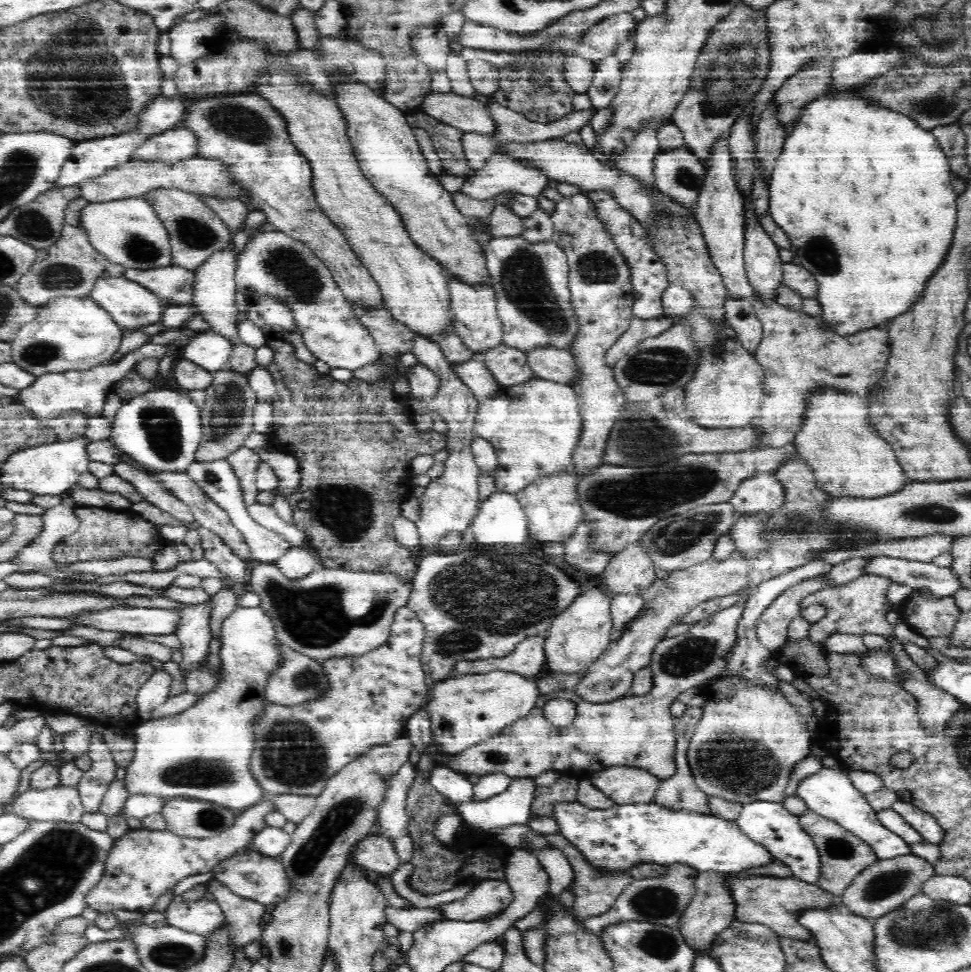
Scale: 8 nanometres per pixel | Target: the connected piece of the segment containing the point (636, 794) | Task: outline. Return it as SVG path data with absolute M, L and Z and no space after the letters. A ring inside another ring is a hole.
M628 766L609 767L588 778L594 787L608 795L616 805L653 804L654 794L661 785L661 778L657 775Z

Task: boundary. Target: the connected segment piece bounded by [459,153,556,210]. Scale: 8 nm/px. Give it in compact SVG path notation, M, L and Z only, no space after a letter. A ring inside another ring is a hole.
M494 153L473 177L469 177L468 180L466 180L459 192L463 192L472 198L480 199L480 201L488 200L489 198L492 198L492 196L504 194L504 192L528 194L528 196L534 196L538 199L538 206L540 206L540 208L544 207L550 210L553 207L556 207L556 203L552 200L544 200L539 196L542 190L546 188L548 182L548 175L546 175L544 171L536 169L534 165L526 163L524 159Z

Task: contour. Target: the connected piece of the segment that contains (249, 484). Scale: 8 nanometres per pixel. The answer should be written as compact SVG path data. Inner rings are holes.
M241 447L227 458L230 466L240 482L240 489L244 493L244 502L247 506L256 503L258 488L256 485L256 473L258 465L262 463L254 449Z

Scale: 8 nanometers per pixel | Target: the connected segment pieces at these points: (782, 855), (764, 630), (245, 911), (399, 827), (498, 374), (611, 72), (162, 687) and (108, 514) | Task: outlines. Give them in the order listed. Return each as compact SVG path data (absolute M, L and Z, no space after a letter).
M756 801L742 805L735 826L754 842L762 843L775 858L784 863L794 877L815 884L820 878L820 853L814 844L812 836L801 828L801 819L798 815L786 810L783 803Z
M824 575L807 578L782 591L762 613L756 625L758 641L770 652L786 640L787 630L794 617L800 615L800 601L808 594L828 588Z
M208 881L206 888L221 906L225 922L232 923L232 939L236 949L244 949L253 939L260 937L262 916L266 905L234 894L224 883Z
M412 763L402 766L396 777L390 782L391 790L380 806L374 831L385 832L397 849L400 865L411 862L414 850L412 840L407 832L409 819L406 814L408 788L415 781L417 768Z
M504 344L486 353L476 354L476 358L484 361L484 365L488 366L490 373L502 387L522 385L524 382L540 379L530 369L525 352Z
M608 55L596 62L592 84L587 90L596 112L610 106L618 91L622 80L622 63L616 55Z
M151 659L150 663L154 664L156 670L154 674L151 674L146 684L142 684L136 696L138 717L141 721L150 720L154 710L156 710L158 706L162 706L162 704L170 698L172 677L161 668L162 662Z
M78 506L80 518L78 532L62 538L51 550L51 560L56 564L74 564L88 560L114 560L120 556L136 556L152 559L159 550L168 546L161 537L158 525L143 519L131 510L111 510L95 506Z

